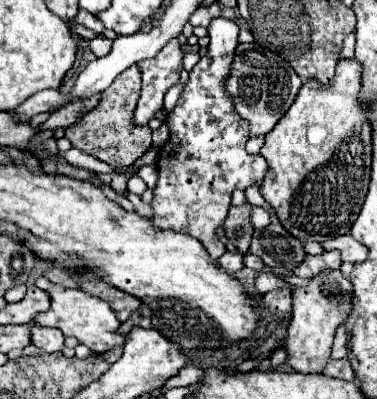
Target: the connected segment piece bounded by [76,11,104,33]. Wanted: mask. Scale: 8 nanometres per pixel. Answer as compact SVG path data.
M78 11L78 15L76 15L76 21L78 23L82 23L84 27L88 27L88 29L92 29L92 31L96 31L96 33L102 33L104 31L104 25L92 15L92 13L84 13L84 11Z

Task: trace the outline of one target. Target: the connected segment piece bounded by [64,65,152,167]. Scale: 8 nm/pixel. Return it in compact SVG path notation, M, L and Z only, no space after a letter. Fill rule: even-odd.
M138 65L128 67L124 73L120 73L114 83L100 95L100 103L82 115L76 123L66 127L66 139L72 143L72 147L110 163L112 167L132 165L136 159L140 159L150 147L152 147L152 129L130 125L132 109L136 109L136 101L140 97L140 69Z

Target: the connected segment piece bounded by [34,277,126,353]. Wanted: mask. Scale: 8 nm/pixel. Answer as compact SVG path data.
M38 277L36 287L44 289L50 295L50 301L52 301L52 305L46 313L34 317L36 325L56 327L66 337L76 337L82 345L90 347L96 353L106 353L106 351L110 351L114 347L122 347L126 343L126 335L116 333L120 321L106 301L100 301L98 297L92 297L88 293L80 293L80 289L66 289L62 285L54 285L46 277Z

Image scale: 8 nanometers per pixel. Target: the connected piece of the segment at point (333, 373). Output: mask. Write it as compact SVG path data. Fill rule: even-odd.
M330 357L324 365L324 373L330 377L340 377L340 379L348 379L348 381L356 379L356 373L354 373L352 365L348 363L348 357L344 357L344 359L332 359Z

